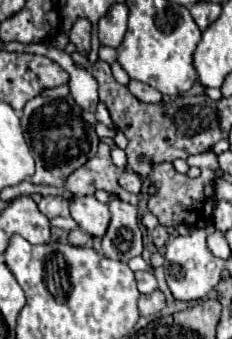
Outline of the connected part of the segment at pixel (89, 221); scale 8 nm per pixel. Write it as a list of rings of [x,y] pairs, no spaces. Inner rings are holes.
[[[74,196],[74,200],[70,202],[70,214],[74,222],[94,238],[102,238],[108,230],[108,204],[98,202],[94,196]]]

